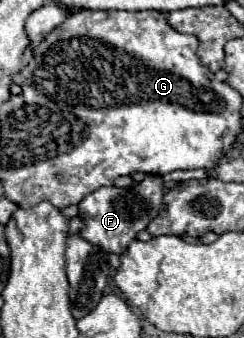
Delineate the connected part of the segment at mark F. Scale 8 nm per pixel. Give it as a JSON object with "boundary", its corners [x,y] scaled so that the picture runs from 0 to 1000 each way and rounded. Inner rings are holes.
{"boundary":[[[594,518],[594,530],[570,547],[537,547],[520,559],[488,553],[414,553],[324,601],[324,642],[340,648],[340,672],[324,695],[365,713],[373,725],[398,725],[447,749],[504,749],[520,725],[553,707],[570,683],[586,683],[611,654],[627,654],[652,636],[652,618],[668,607],[668,530],[652,518]]]}

